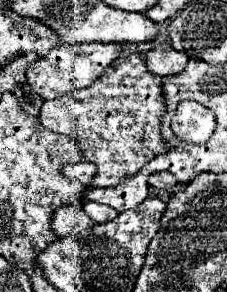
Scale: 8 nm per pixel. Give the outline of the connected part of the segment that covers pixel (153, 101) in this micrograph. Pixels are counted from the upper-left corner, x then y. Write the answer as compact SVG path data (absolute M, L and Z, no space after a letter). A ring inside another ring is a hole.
M134 52L114 60L88 88L46 100L40 122L52 132L62 132L78 144L84 158L96 166L92 188L118 184L120 178L136 174L154 154L166 150L160 138L160 122L166 116L162 78L146 70L146 54Z

